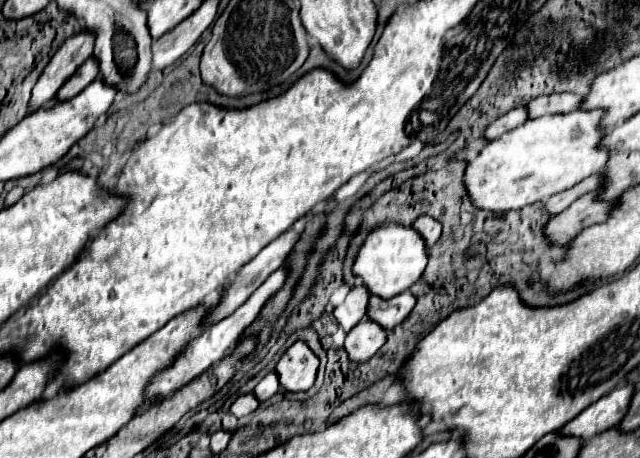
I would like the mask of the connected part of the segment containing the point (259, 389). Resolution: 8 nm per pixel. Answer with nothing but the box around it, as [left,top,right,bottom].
[254,372,280,402]

